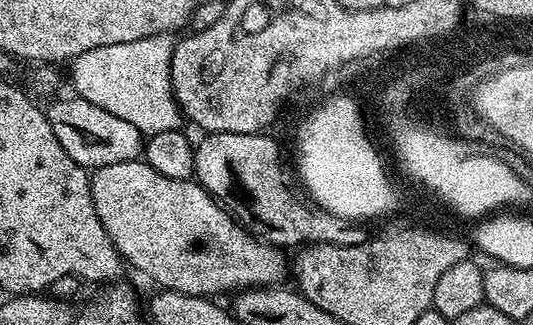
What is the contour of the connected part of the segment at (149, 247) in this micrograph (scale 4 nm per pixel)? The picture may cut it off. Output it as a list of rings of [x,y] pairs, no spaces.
[[[144,160],[125,162],[124,164],[108,164],[99,166],[93,171],[90,179],[90,191],[92,192],[92,204],[96,204],[96,216],[100,216],[100,224],[104,224],[104,232],[112,240],[112,244],[118,249],[118,254],[127,267],[135,266],[146,278],[155,282],[155,287],[163,290],[175,290],[184,292],[188,296],[200,296],[201,298],[214,298],[218,294],[233,295],[240,290],[252,290],[255,286],[276,286],[283,281],[282,277],[288,274],[288,258],[281,249],[255,238],[245,226],[239,224],[234,215],[222,205],[218,199],[213,198],[196,180],[168,180],[168,176],[160,176],[156,168],[152,168]]]

